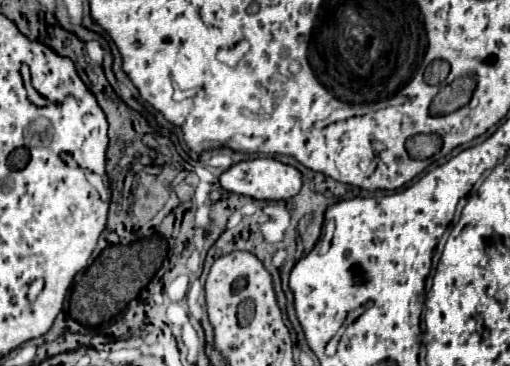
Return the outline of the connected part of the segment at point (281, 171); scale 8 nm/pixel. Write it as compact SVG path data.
M256 158L256 160L244 160L222 172L220 186L226 192L250 196L254 200L272 200L272 202L286 202L294 198L302 186L302 175L292 166L286 166L274 158Z

